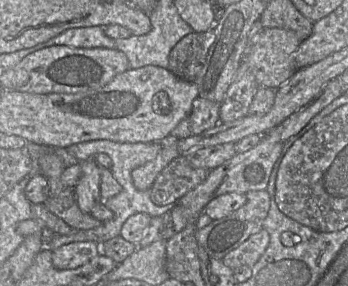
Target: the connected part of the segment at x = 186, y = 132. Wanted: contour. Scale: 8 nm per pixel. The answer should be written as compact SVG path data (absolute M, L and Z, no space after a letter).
M196 98L190 114L171 131L170 136L180 140L213 128L220 123L220 106L221 103Z

